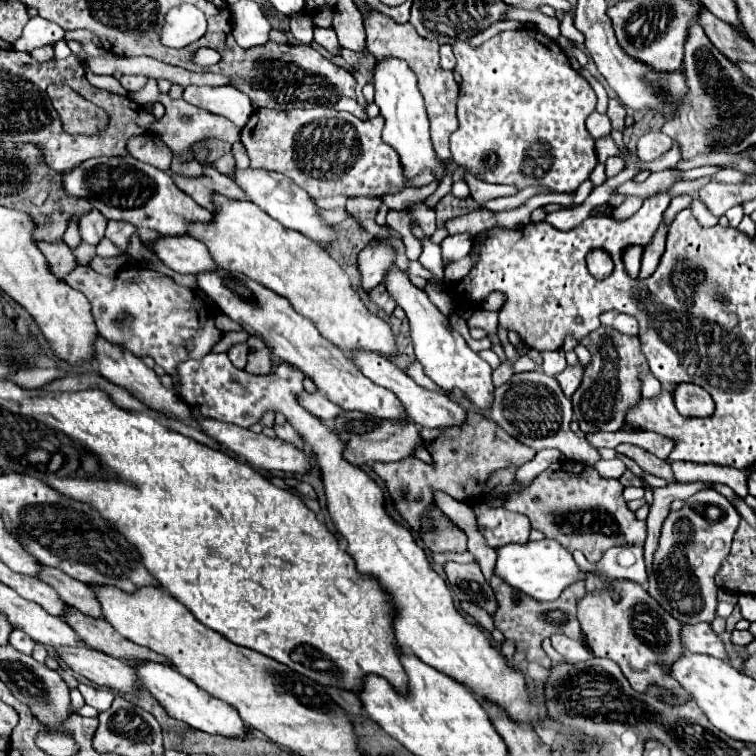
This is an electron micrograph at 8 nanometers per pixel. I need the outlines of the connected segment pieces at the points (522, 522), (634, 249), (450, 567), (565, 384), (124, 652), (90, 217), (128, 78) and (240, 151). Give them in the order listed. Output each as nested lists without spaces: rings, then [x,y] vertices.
[[[478,505],[478,531],[484,535],[488,547],[502,547],[506,543],[526,543],[530,521],[522,513],[506,511],[504,507]]]
[[[628,245],[624,249],[622,259],[624,259],[628,275],[638,275],[638,271],[640,271],[640,257],[642,257],[642,247],[640,245]]]
[[[446,563],[444,571],[448,575],[448,583],[454,595],[460,601],[470,601],[488,611],[494,617],[498,611],[498,603],[492,587],[486,583],[478,563]]]
[[[582,365],[566,367],[556,379],[558,379],[562,391],[564,391],[568,397],[572,397],[574,391],[578,389],[578,385],[580,385],[580,379],[582,379]]]
[[[66,605],[64,609],[66,611],[62,615],[62,621],[66,621],[88,647],[98,649],[106,655],[114,655],[116,659],[142,659],[142,661],[164,661],[164,663],[168,663],[162,655],[158,655],[146,647],[134,645],[132,641],[128,641],[120,633],[116,633],[108,621],[104,621],[100,617],[84,615],[72,605]]]
[[[92,209],[84,217],[80,217],[78,231],[80,231],[82,241],[92,243],[92,245],[98,245],[100,239],[104,237],[104,229],[106,229],[106,219],[100,215],[98,209]]]
[[[124,75],[122,79],[120,79],[120,83],[122,83],[122,87],[126,89],[126,91],[140,91],[144,85],[146,85],[146,81],[148,81],[148,77],[146,75]]]
[[[240,141],[234,143],[231,147],[231,151],[236,160],[236,166],[240,169],[246,169],[250,167],[250,160],[247,152]]]

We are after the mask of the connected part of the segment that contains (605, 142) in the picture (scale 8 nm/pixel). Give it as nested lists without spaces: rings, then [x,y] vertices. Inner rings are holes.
[[[604,137],[604,139],[596,141],[596,155],[598,155],[598,161],[604,163],[610,155],[622,155],[622,151],[616,147],[612,137]]]

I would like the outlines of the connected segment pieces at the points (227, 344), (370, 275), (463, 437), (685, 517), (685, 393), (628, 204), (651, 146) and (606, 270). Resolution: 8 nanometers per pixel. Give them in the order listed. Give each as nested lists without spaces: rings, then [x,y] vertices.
[[[245,331],[240,332],[228,332],[225,333],[226,336],[222,337],[222,339],[212,348],[212,352],[214,353],[222,353],[226,352],[231,346],[246,342],[249,338],[249,334]]]
[[[388,245],[364,247],[358,253],[358,271],[360,283],[364,291],[374,289],[382,283],[382,275],[386,275],[386,267],[394,265],[394,253]]]
[[[472,411],[466,415],[466,423],[462,423],[462,427],[448,427],[438,439],[430,443],[428,451],[434,459],[434,465],[426,465],[416,457],[406,457],[394,463],[382,463],[382,461],[374,463],[374,471],[384,479],[386,489],[392,501],[396,503],[400,515],[414,531],[420,527],[422,509],[428,509],[434,503],[432,489],[442,489],[458,501],[478,499],[492,471],[506,467],[506,463],[524,465],[536,455],[534,451],[530,451],[530,447],[506,435],[506,431],[498,427],[498,423],[484,419],[482,415]]]
[[[698,491],[686,499],[680,511],[666,517],[658,551],[648,579],[648,591],[658,603],[682,623],[710,623],[716,617],[716,583],[714,575],[720,571],[722,561],[730,553],[732,535],[738,529],[740,513],[718,491]]]
[[[692,383],[676,385],[672,399],[682,417],[708,417],[715,409],[712,397],[702,387]]]
[[[628,195],[624,199],[624,203],[620,207],[616,207],[612,213],[616,215],[616,219],[628,219],[630,215],[634,215],[638,209],[642,207],[642,199],[640,197],[634,197],[634,195]]]
[[[662,131],[646,133],[644,137],[640,137],[636,153],[642,161],[654,161],[654,159],[662,157],[666,151],[670,151],[670,147],[672,147],[672,139],[668,135],[664,135]]]
[[[596,249],[592,251],[590,257],[586,257],[586,263],[588,263],[588,271],[596,277],[596,279],[606,279],[612,271],[612,259],[610,255],[606,255],[606,251],[602,249]]]

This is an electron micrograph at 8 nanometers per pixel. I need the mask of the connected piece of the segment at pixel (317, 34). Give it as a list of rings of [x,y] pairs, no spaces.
[[[314,27],[314,41],[320,43],[322,47],[326,47],[330,53],[338,53],[338,39],[336,39],[334,29]]]

